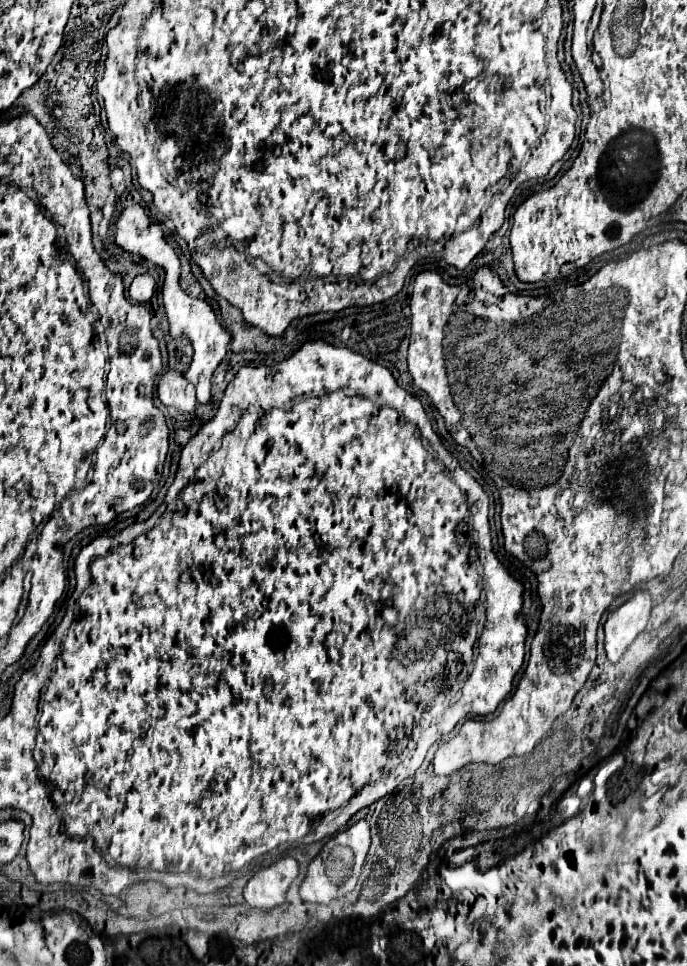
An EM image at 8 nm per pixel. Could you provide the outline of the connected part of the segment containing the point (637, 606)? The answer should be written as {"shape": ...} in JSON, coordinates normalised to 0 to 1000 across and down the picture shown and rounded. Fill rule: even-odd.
{"shape":[[[929,611],[914,623],[888,634],[879,654],[882,654],[882,675],[888,685],[900,685],[911,671],[926,663],[926,658],[940,650],[949,634],[949,617],[943,611]]]}

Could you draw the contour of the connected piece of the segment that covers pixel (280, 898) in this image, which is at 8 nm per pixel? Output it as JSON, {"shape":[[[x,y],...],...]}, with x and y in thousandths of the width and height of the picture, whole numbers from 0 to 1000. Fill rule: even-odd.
{"shape":[[[416,886],[399,892],[396,896],[381,899],[361,911],[355,919],[358,936],[367,940],[390,940],[390,942],[413,936],[419,917],[434,907],[434,903],[437,903],[434,892],[425,886]]]}

